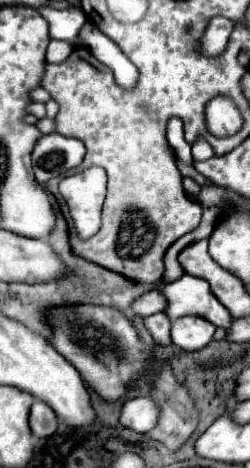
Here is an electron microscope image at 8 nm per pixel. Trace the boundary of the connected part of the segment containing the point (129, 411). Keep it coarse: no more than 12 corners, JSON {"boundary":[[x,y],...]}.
{"boundary":[[150,397],[128,399],[120,423],[150,433],[160,405]]}

